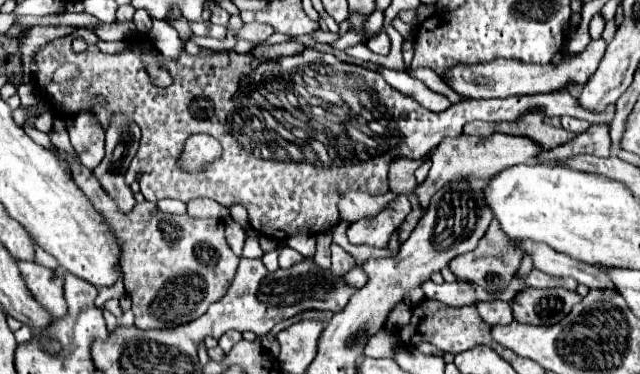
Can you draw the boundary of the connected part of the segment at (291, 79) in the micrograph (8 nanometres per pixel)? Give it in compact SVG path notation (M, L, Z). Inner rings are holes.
M79 29L77 33L73 33L65 39L57 39L57 43L49 43L43 51L37 53L39 81L41 81L41 77L51 79L51 73L61 63L75 63L79 69L79 75L75 79L61 83L61 85L51 81L47 85L45 93L49 95L51 105L57 111L61 109L65 113L77 113L77 111L83 111L83 107L87 105L87 99L91 99L95 95L103 95L107 101L105 113L113 113L113 111L123 113L141 125L141 131L143 131L141 147L139 147L137 157L133 159L133 163L125 175L125 181L131 185L133 179L141 173L139 185L141 185L141 193L145 195L147 201L155 203L159 199L169 197L169 199L181 199L187 203L195 197L209 197L209 199L219 201L221 205L239 203L247 209L251 227L255 231L259 231L261 235L267 235L275 241L285 241L291 235L301 233L301 231L307 231L307 233L313 231L313 235L315 235L315 233L331 229L339 221L337 201L341 195L345 195L347 191L353 191L353 189L367 191L371 195L385 193L389 189L387 169L395 157L401 155L401 157L409 157L409 159L421 159L433 147L437 147L445 137L461 135L463 125L471 123L475 119L481 119L481 121L519 121L521 115L525 115L529 111L543 111L547 117L571 115L577 119L585 119L589 123L605 123L607 125L613 121L613 115L615 115L615 105L609 105L601 113L593 113L589 109L583 109L577 103L577 99L573 99L567 91L507 97L507 99L489 99L489 101L461 101L457 105L451 105L443 113L433 113L433 111L421 107L415 99L407 99L405 95L401 95L393 87L389 87L373 71L373 79L365 77L363 91L367 91L371 95L371 103L373 103L371 107L383 111L383 117L385 119L389 117L389 121L395 127L383 127L383 135L381 135L381 131L373 133L373 129L371 129L371 133L365 135L365 131L357 131L355 127L349 127L349 125L341 127L341 131L333 131L333 129L321 131L317 127L315 105L309 105L311 103L309 99L305 103L305 95L299 93L299 89L295 89L295 75L297 73L301 73L303 69L307 69L313 63L327 65L327 59L319 51L305 49L303 53L297 53L293 57L281 57L279 61L257 61L251 55L211 53L211 51L203 49L199 57L191 57L183 51L179 63L173 63L173 61L165 59L159 51L153 51L153 55L159 57L169 67L171 75L175 77L175 83L171 87L159 89L159 87L151 85L149 75L145 73L141 59L139 59L141 51L137 49L135 41L131 41L129 47L119 55L101 53L95 43L97 43L97 37L93 35L93 31ZM71 37L85 39L87 49L83 53L71 51ZM195 133L205 133L205 135L213 135L215 139L219 139L219 143L223 145L223 155L217 161L205 165L201 175L187 175L179 167L179 155L181 155L181 147L187 141L187 137L191 137Z

